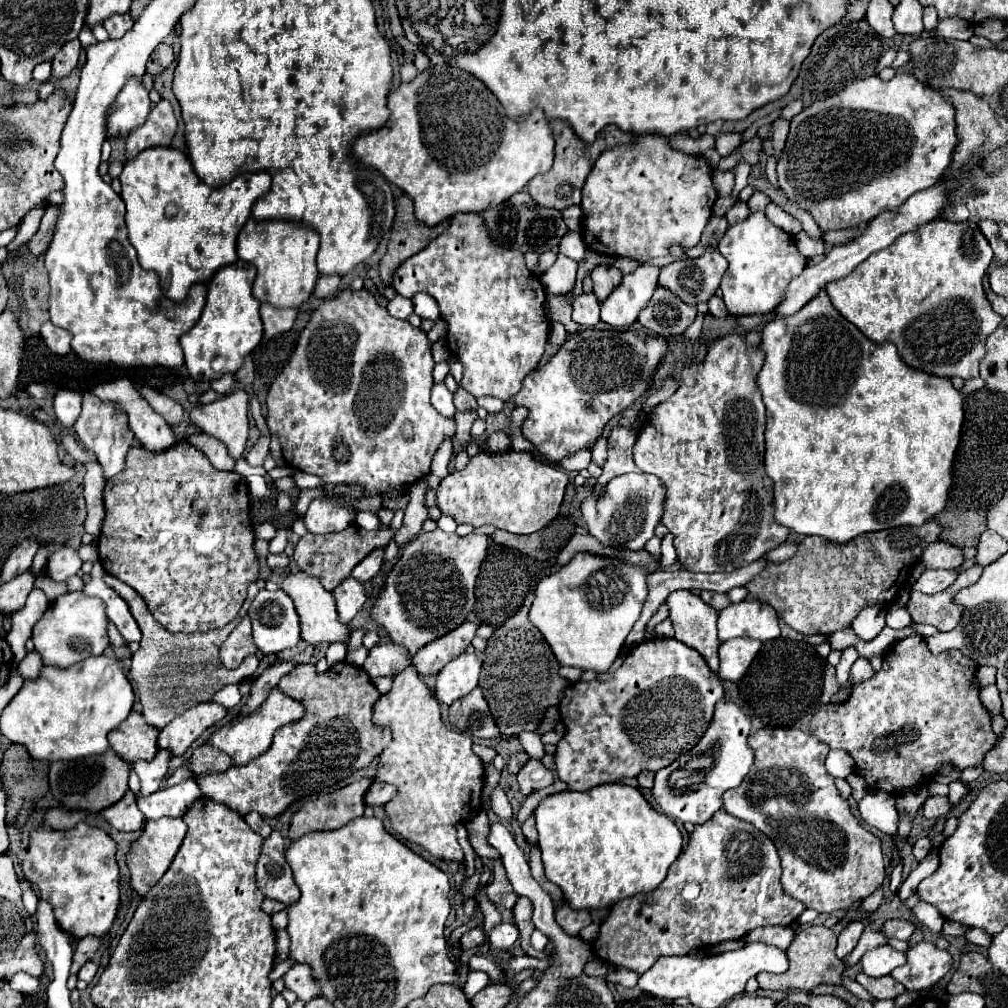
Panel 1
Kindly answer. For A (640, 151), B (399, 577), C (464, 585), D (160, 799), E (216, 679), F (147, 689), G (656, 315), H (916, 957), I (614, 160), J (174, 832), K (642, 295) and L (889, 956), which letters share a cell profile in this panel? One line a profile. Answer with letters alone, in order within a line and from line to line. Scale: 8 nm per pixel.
A I
B C
D
E F
G
H
J
K
L

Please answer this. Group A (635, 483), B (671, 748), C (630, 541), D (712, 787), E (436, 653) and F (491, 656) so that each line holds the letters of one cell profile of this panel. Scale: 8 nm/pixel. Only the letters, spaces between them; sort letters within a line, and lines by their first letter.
A C
B
D
E
F

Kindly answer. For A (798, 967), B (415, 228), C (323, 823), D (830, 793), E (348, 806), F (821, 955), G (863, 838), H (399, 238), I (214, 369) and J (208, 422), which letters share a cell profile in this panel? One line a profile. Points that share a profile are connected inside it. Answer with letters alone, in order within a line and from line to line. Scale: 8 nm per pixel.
A F
B H
C E
D G
I
J

